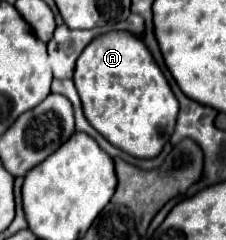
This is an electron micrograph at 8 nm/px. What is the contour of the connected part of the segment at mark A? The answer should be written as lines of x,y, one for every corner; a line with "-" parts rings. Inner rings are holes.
128,30
96,36
80,54
74,72
88,122
116,148
136,158
154,158
170,140
178,116
178,100
148,46

